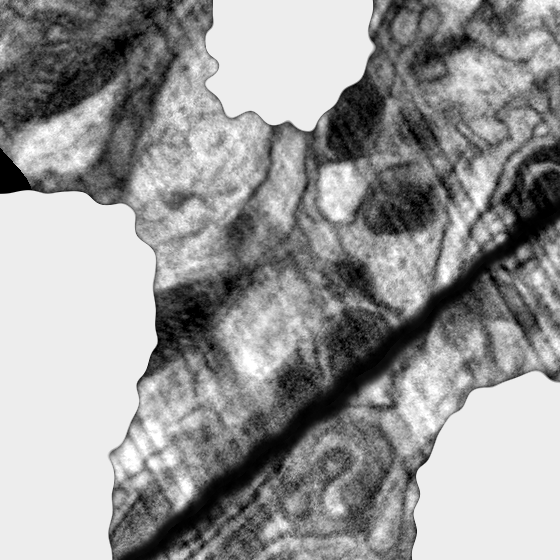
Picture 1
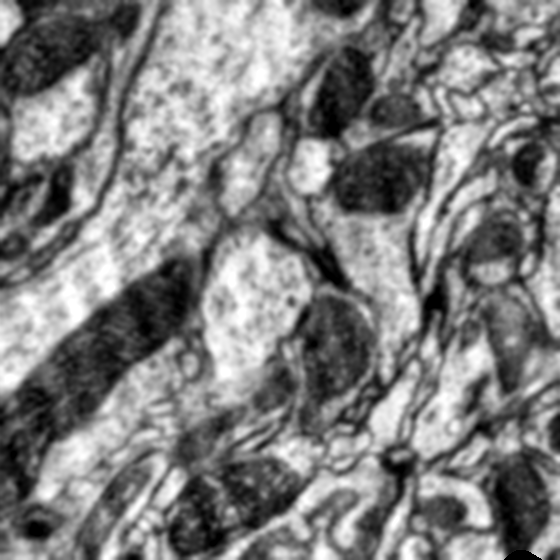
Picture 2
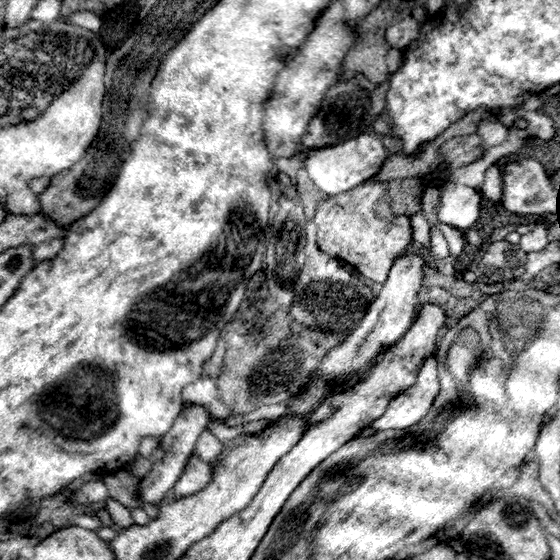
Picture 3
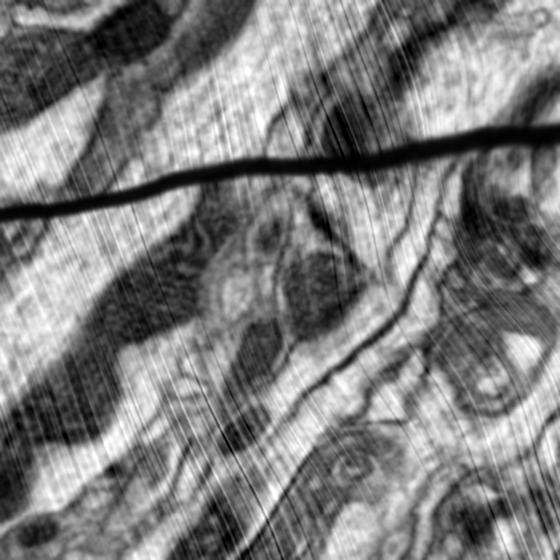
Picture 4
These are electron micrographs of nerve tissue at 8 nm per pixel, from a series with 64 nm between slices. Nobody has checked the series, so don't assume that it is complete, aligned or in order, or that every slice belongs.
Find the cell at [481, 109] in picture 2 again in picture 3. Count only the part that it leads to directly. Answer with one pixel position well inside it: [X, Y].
[494, 135]

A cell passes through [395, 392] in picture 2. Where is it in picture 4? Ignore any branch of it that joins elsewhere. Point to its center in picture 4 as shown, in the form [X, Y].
[388, 400]

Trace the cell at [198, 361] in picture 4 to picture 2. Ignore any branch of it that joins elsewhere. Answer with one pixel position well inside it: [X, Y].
[191, 364]

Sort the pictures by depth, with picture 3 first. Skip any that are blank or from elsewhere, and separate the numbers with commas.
3, 4, 1, 2

